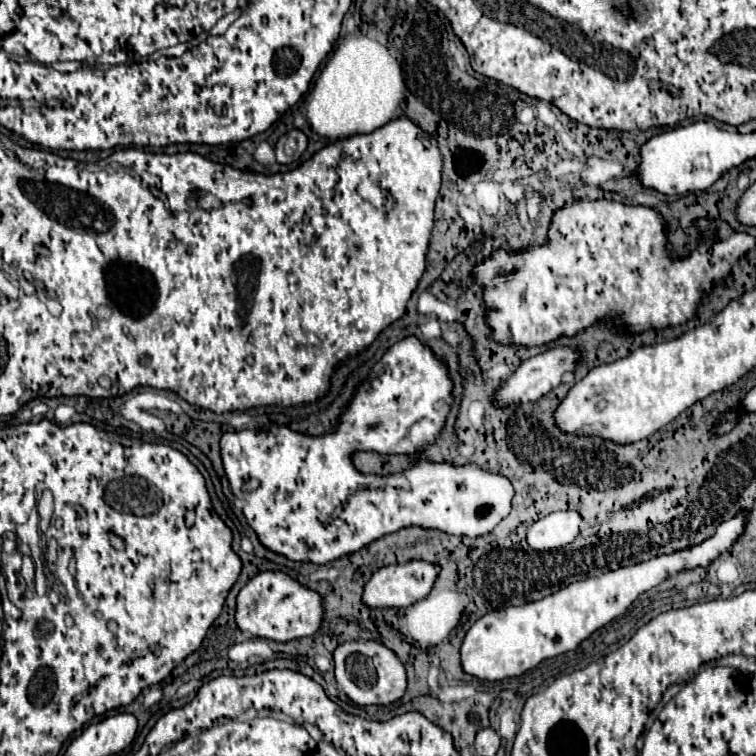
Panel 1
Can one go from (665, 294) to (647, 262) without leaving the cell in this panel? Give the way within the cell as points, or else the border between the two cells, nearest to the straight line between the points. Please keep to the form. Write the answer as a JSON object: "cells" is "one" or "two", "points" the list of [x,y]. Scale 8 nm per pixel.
{"cells":"one","points":[[651,279]]}

